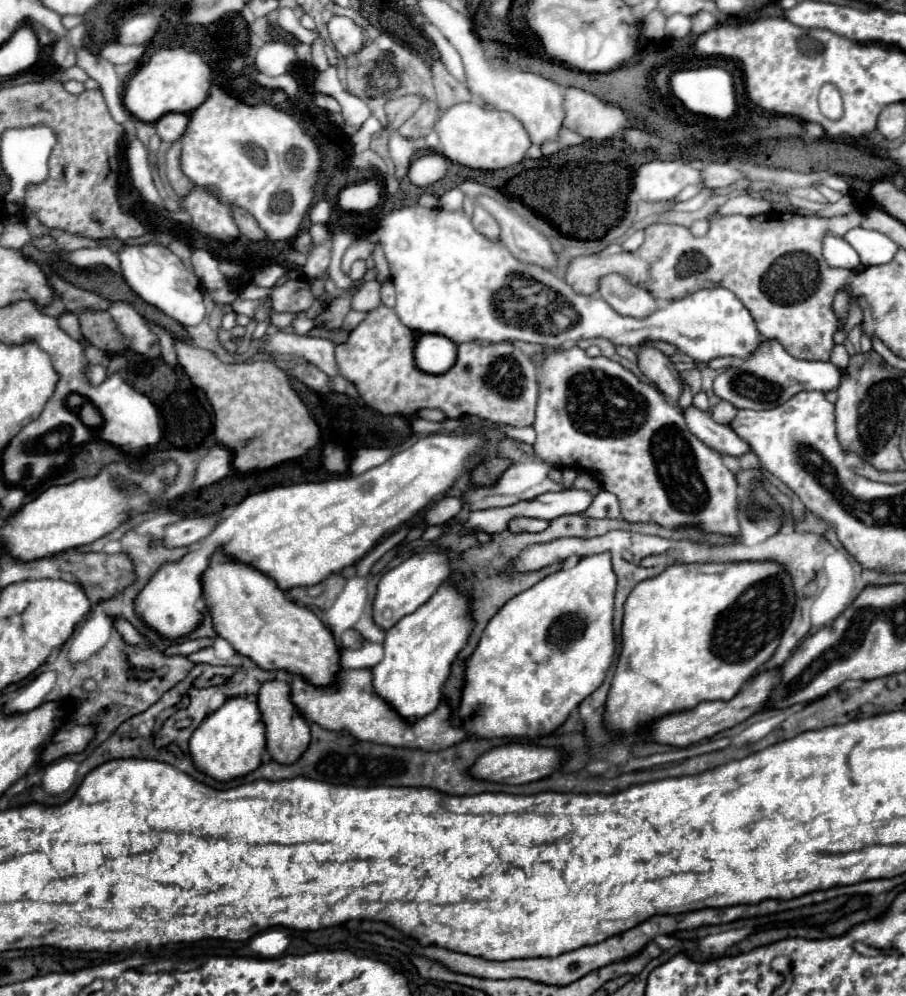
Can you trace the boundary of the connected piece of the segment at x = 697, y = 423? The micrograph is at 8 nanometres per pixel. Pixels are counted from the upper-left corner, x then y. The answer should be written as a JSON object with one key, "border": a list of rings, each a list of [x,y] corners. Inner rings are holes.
{"border":[[[695,405],[683,409],[683,417],[687,421],[689,431],[697,435],[707,447],[723,453],[723,455],[743,455],[749,451],[749,445],[729,427],[713,421],[709,411],[701,411]]]}

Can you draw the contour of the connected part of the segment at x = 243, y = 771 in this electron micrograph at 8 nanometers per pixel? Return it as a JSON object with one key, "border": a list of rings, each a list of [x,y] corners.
{"border":[[[241,695],[227,699],[195,729],[189,749],[197,769],[205,771],[217,781],[231,781],[255,771],[261,765],[261,755],[265,751],[265,725],[261,721],[257,697],[251,699]]]}

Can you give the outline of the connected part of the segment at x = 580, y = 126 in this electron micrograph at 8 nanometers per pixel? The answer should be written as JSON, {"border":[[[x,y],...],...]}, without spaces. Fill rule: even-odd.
{"border":[[[567,87],[563,107],[563,127],[583,135],[585,139],[603,141],[629,127],[629,119],[621,107],[609,105],[577,87]]]}

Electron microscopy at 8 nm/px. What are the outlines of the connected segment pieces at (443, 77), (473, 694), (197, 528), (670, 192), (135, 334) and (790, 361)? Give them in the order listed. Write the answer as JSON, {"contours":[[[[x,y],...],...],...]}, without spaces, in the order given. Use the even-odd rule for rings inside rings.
{"contours":[[[[439,59],[431,61],[431,71],[433,71],[435,93],[437,93],[437,103],[439,103],[441,111],[445,111],[447,107],[451,107],[455,103],[471,99],[469,89],[461,81],[457,81],[455,77],[451,77]]],[[[599,553],[599,555],[583,557],[577,563],[571,563],[567,569],[561,569],[561,571],[547,575],[545,579],[535,583],[531,589],[515,595],[509,603],[505,603],[505,607],[487,623],[475,653],[469,657],[469,663],[465,669],[467,683],[465,683],[463,699],[461,699],[461,707],[459,707],[459,717],[461,717],[463,729],[469,731],[471,737],[533,737],[533,739],[539,735],[555,731],[569,717],[569,713],[573,709],[577,709],[579,703],[603,683],[603,679],[613,663],[613,657],[615,657],[615,633],[613,633],[615,591],[617,591],[617,575],[615,575],[613,565],[611,565],[611,555]]],[[[183,519],[175,525],[165,527],[165,535],[161,543],[169,549],[173,547],[189,547],[211,533],[211,525],[207,519]]],[[[651,161],[635,169],[631,201],[665,203],[673,201],[687,185],[699,183],[701,175],[689,163]]],[[[113,301],[107,311],[115,319],[119,331],[129,339],[133,351],[137,351],[141,355],[147,355],[147,357],[159,357],[161,355],[157,335],[153,335],[145,327],[145,319],[133,309],[131,303]]],[[[765,339],[759,343],[757,351],[749,355],[749,359],[739,361],[737,365],[725,369],[715,379],[715,395],[723,401],[733,403],[737,409],[773,409],[775,405],[781,405],[789,401],[793,395],[801,391],[833,391],[839,387],[841,371],[829,363],[829,361],[803,361],[789,355],[779,341]],[[765,383],[767,387],[757,387]]]]}

